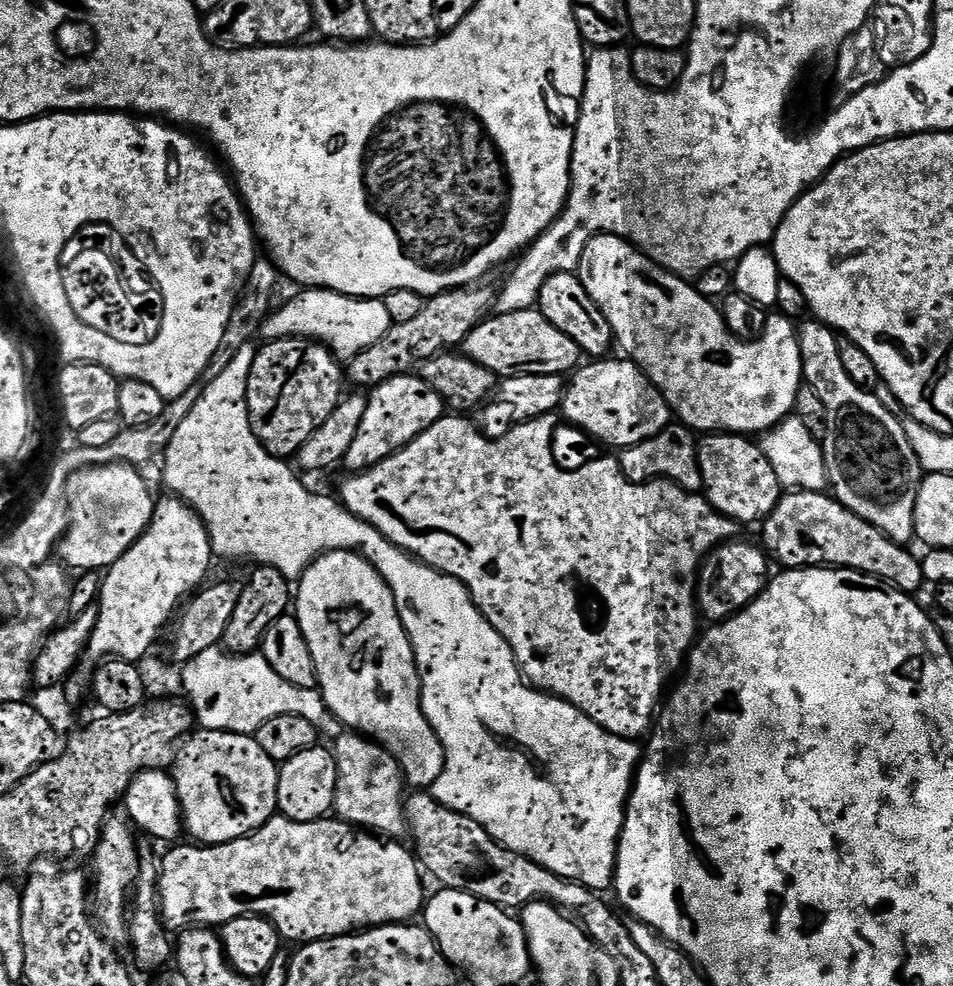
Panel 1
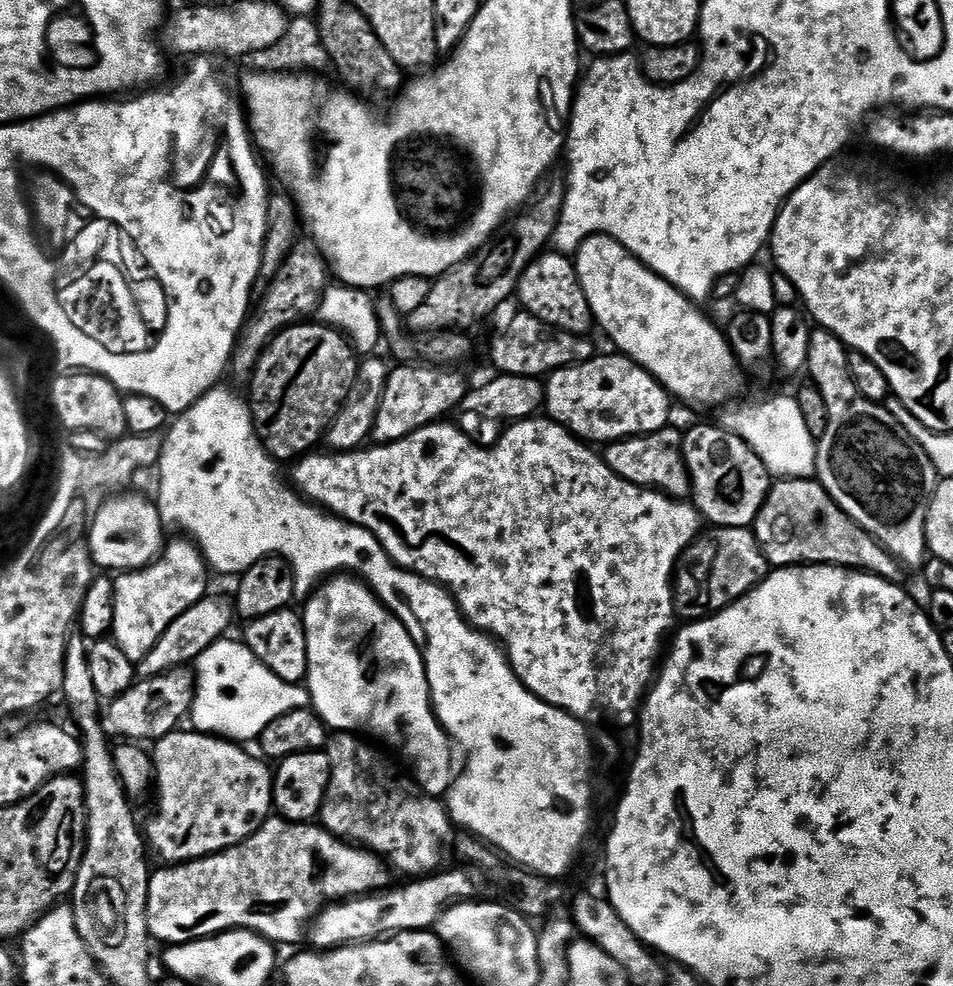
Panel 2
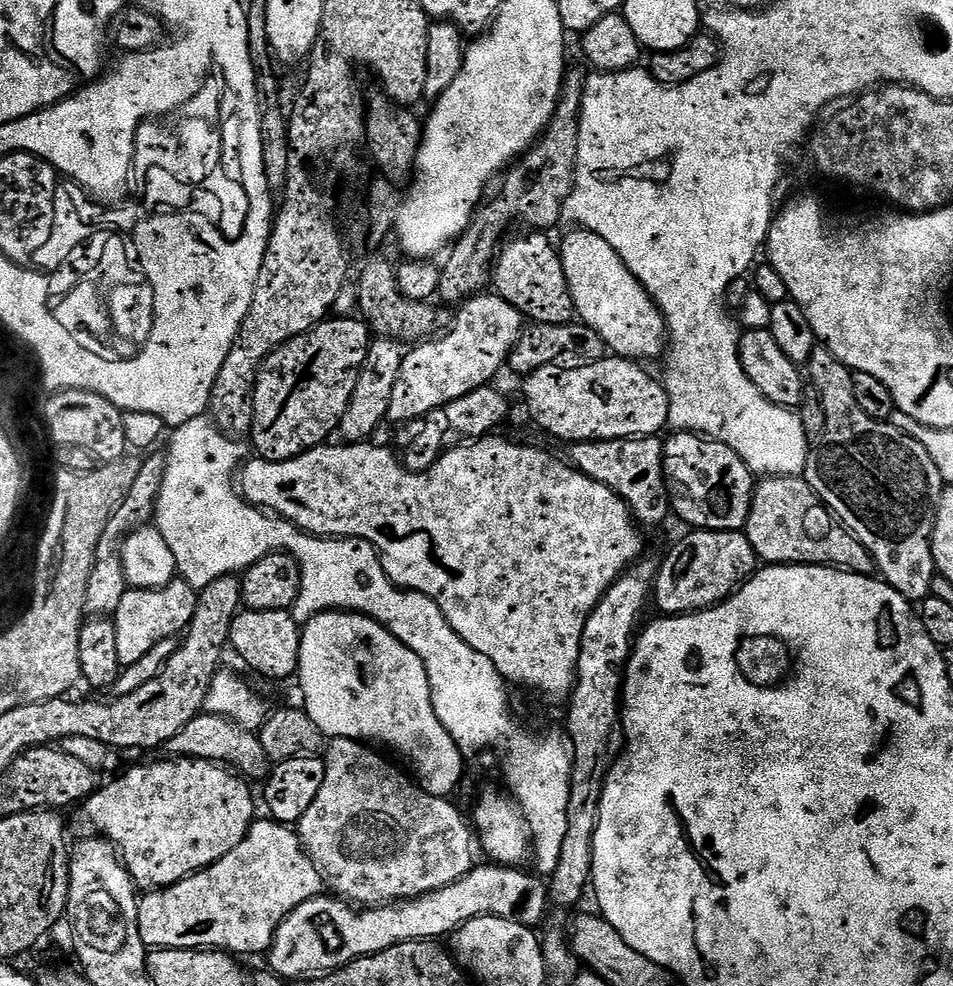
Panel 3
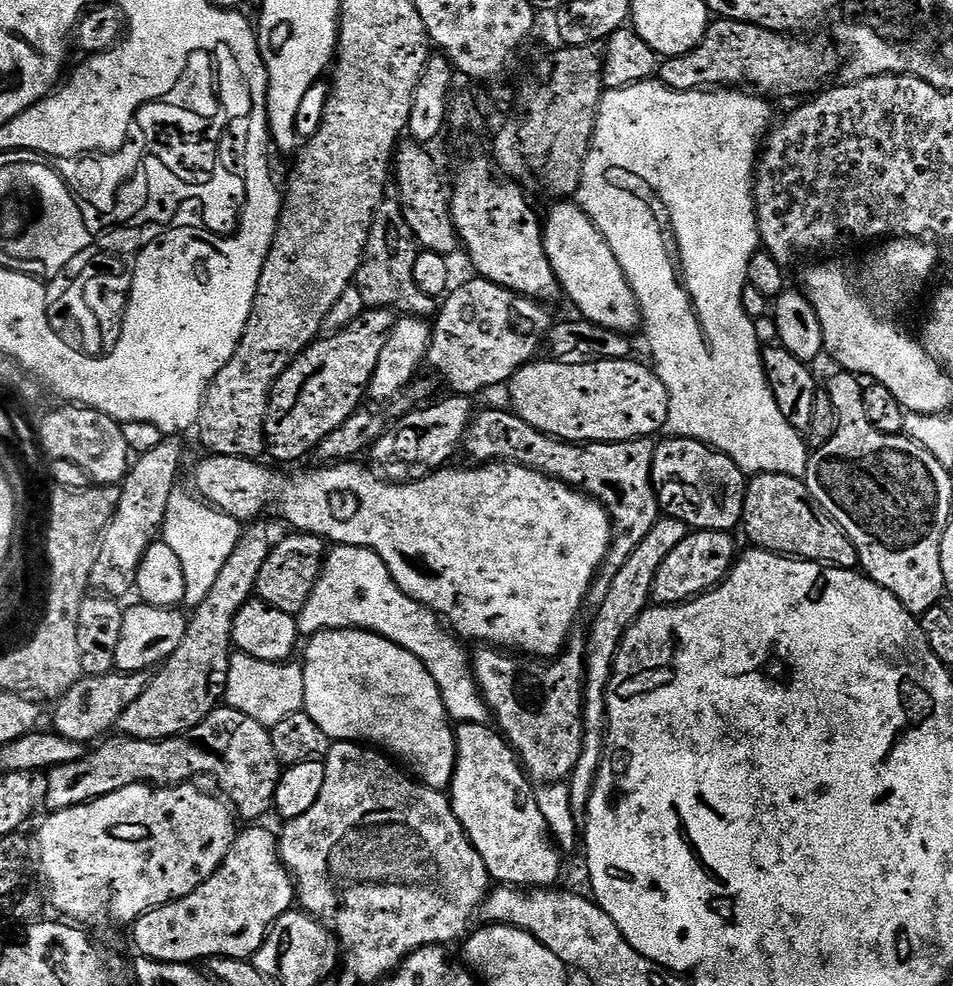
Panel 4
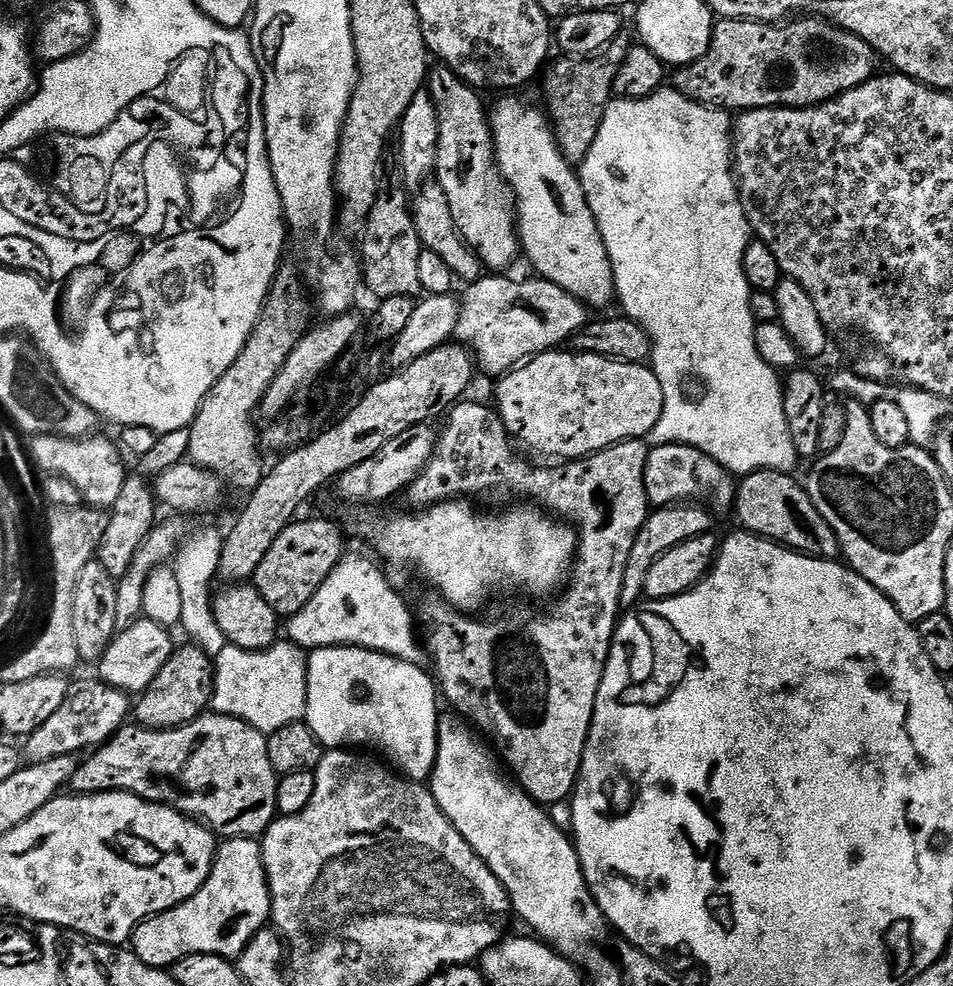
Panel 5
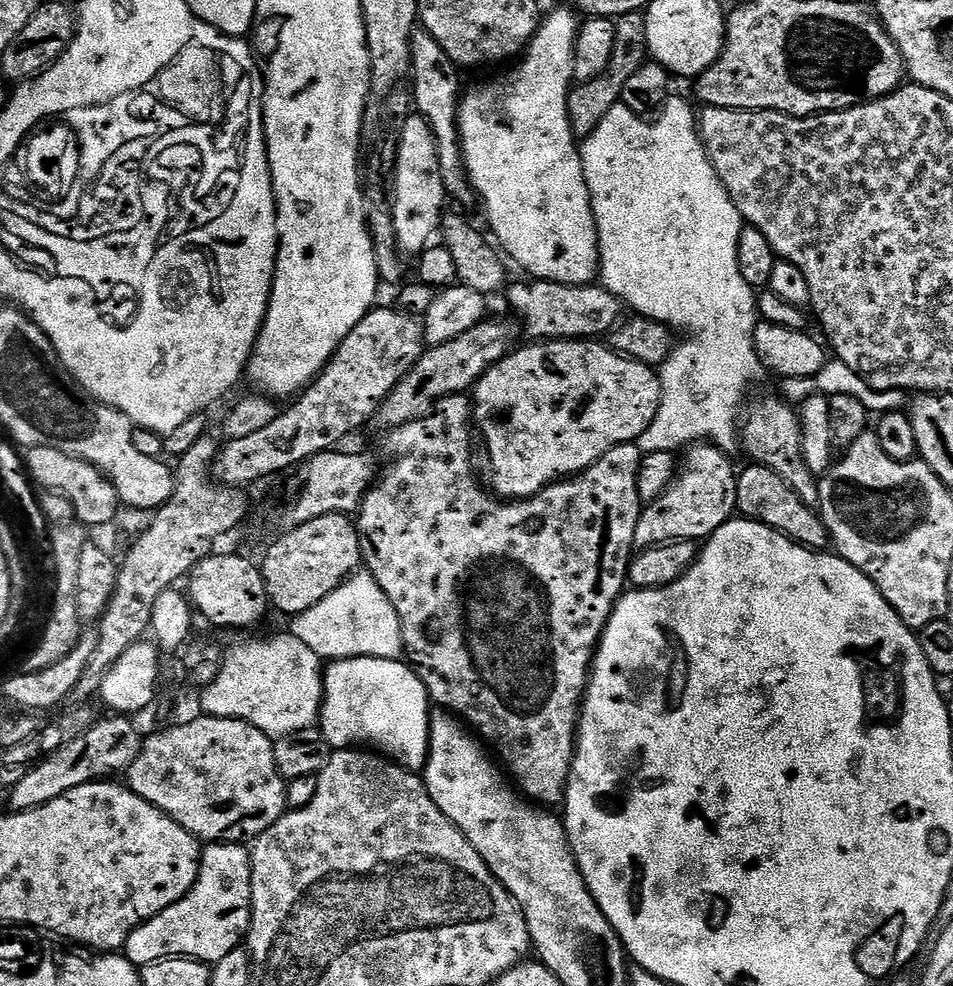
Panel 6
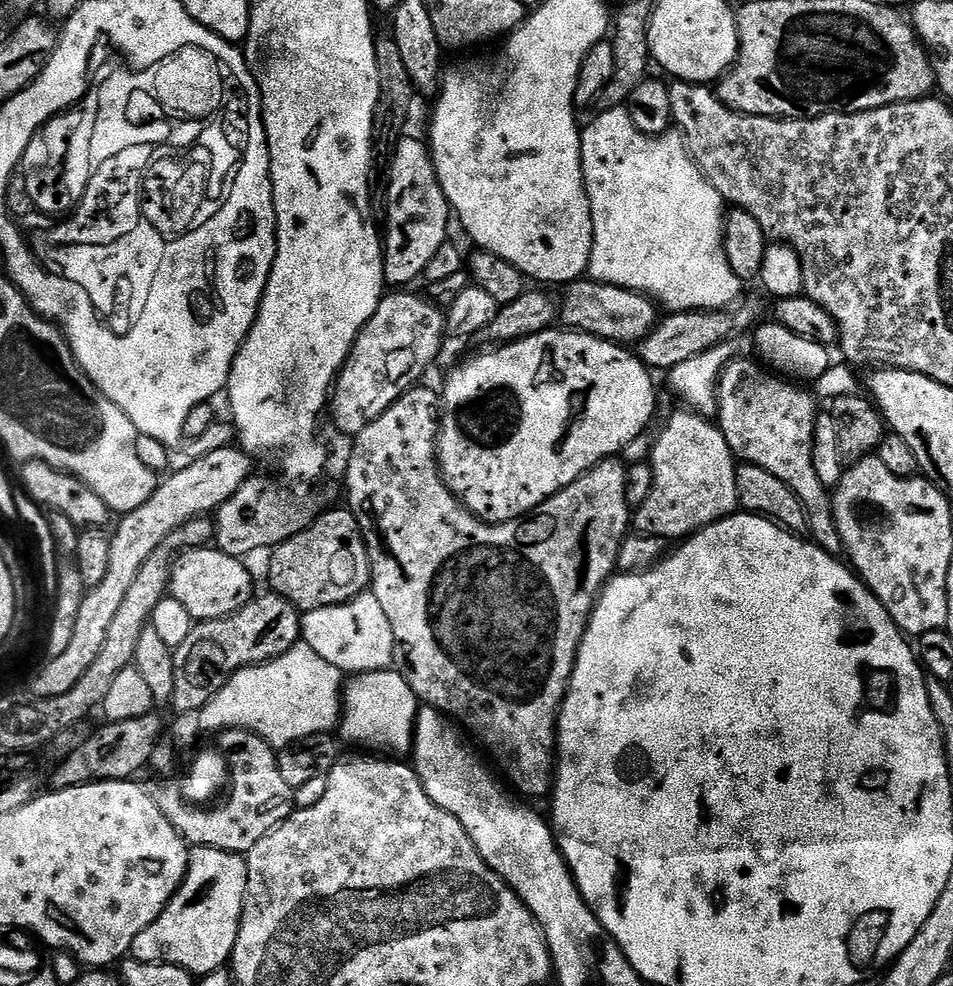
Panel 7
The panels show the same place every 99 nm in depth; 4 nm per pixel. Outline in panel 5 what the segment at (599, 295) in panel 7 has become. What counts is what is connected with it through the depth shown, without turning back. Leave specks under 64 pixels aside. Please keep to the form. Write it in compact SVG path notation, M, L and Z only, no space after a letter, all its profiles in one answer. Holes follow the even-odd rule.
M485 274L473 280L460 300L460 313L455 339L465 345L472 353L479 371L489 372L493 378L499 378L525 363L529 358L541 352L559 349L567 345L573 334L582 331L590 322L590 309L574 294L562 290L554 282L543 278L532 280L507 280L504 274Z

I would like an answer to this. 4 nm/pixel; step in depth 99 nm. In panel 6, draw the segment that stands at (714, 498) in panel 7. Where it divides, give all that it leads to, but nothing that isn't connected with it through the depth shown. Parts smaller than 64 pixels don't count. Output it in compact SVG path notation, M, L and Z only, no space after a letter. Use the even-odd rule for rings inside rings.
M701 442L683 453L682 471L657 500L641 511L638 530L634 530L636 548L643 550L672 540L703 542L727 520L733 519L736 507L737 469L732 469L729 453L721 452L713 444Z

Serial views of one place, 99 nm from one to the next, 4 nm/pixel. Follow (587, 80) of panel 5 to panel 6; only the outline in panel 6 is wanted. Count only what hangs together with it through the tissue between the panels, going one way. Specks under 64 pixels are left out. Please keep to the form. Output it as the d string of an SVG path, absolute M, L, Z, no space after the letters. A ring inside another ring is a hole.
M631 12L619 17L615 21L616 37L614 38L614 54L608 63L608 71L598 78L587 82L580 82L568 93L568 117L572 123L572 135L577 138L586 138L594 134L598 122L610 114L613 106L620 103L622 86L626 86L626 78L634 74L646 62L646 22L644 12Z

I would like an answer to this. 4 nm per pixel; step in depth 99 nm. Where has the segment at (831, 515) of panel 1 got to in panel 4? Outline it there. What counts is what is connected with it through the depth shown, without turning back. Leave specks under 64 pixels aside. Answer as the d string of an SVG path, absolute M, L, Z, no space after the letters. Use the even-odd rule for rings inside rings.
M757 472L748 480L743 528L757 549L774 552L777 556L814 560L817 564L838 568L855 569L858 564L856 547L847 534L834 523L822 505L813 500L803 479L794 476Z

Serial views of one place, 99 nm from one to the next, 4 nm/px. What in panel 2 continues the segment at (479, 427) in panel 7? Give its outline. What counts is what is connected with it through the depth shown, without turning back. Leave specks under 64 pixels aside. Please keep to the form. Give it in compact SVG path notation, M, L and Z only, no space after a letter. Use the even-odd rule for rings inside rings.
M597 354L591 360L571 364L568 368L551 373L544 384L544 408L547 415L585 442L626 440L630 436L645 436L669 427L668 415L672 412L673 401L668 391L646 369L638 367L627 356L611 355Z

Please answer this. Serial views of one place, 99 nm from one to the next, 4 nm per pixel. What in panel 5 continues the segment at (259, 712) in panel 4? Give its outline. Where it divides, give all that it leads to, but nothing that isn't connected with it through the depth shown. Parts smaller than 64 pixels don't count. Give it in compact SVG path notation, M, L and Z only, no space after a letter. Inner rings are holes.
M277 642L262 650L246 650L228 644L214 657L216 677L210 705L213 713L244 720L265 734L282 726L301 723L308 711L308 652L291 642Z

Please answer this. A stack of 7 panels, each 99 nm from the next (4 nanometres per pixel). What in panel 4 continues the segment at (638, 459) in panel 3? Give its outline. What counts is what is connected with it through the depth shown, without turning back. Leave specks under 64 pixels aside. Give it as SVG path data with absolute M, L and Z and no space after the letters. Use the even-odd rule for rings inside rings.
M488 408L473 415L464 431L462 448L468 451L472 462L521 464L564 484L571 484L573 488L593 496L607 510L612 520L612 545L588 591L586 604L589 609L599 608L602 598L606 598L610 590L610 582L614 582L614 574L622 570L638 542L642 542L642 538L646 538L646 534L654 530L657 520L661 519L660 503L652 484L656 444L651 439L619 440L613 444L557 440L555 436L547 436L542 430L530 426L530 422L511 410L503 412L500 408Z

